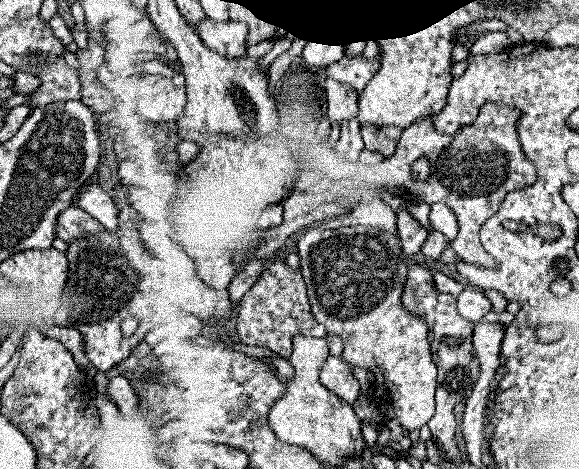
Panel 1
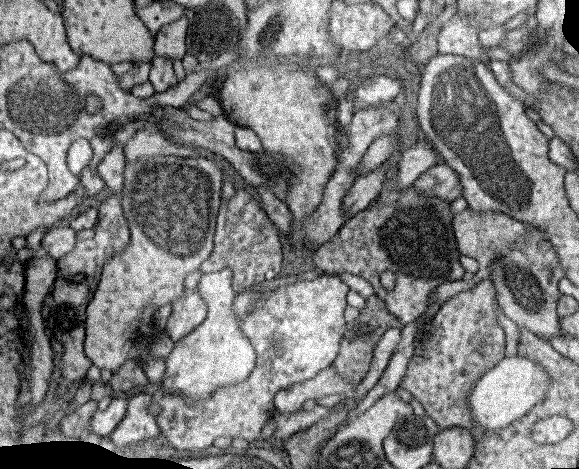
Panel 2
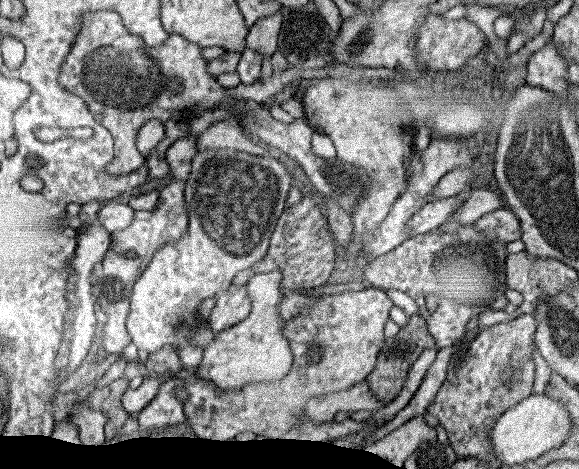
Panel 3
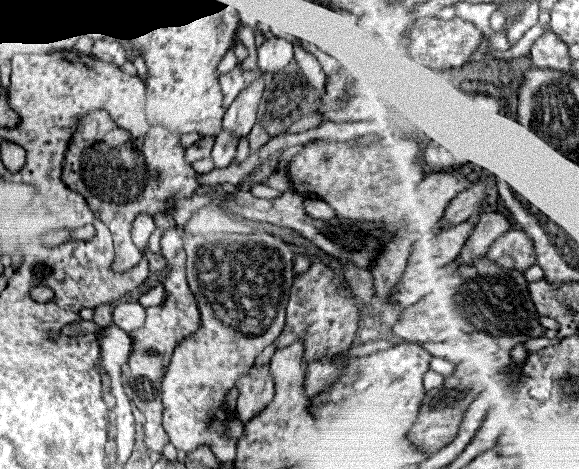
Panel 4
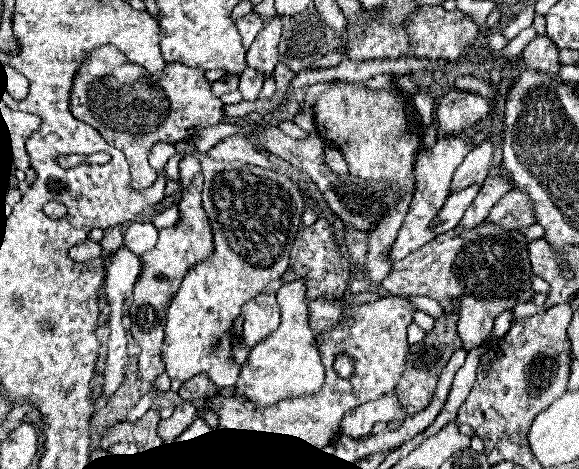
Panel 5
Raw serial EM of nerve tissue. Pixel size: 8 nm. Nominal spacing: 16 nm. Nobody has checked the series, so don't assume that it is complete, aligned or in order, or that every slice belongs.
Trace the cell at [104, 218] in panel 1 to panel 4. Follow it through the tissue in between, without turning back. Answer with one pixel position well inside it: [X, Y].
[491, 225]

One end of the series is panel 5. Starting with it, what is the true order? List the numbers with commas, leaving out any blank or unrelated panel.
5, 4, 3, 2, 1

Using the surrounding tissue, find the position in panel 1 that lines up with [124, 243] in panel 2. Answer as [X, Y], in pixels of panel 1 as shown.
[406, 307]

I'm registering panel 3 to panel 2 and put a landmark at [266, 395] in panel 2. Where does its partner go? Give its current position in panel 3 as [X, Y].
[297, 399]

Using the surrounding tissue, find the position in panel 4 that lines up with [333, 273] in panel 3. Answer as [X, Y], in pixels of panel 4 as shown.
[358, 333]

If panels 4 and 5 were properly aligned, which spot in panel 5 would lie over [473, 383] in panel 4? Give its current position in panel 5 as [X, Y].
[446, 343]

